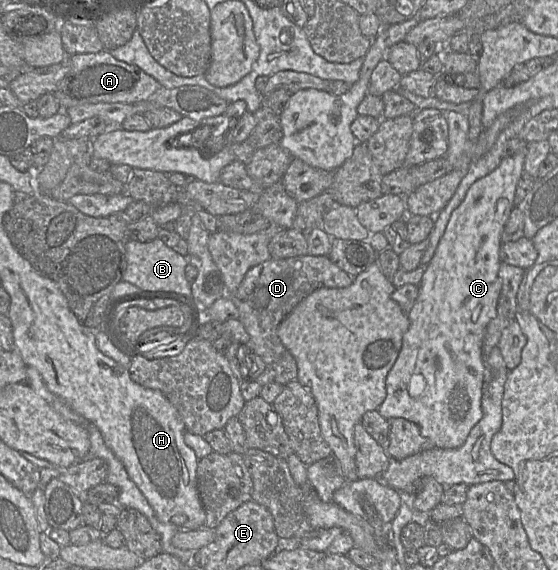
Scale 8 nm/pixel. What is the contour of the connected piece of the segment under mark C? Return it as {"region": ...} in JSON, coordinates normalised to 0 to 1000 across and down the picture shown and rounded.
{"region":[[[927,270],[901,277],[892,293],[878,305],[849,319],[832,351],[812,370],[797,407],[783,432],[772,458],[760,468],[760,481],[751,500],[751,516],[731,551],[733,575],[722,588],[720,609],[713,626],[692,661],[692,698],[679,712],[677,723],[690,735],[722,733],[749,746],[753,761],[776,779],[776,786],[817,788],[828,782],[844,753],[866,732],[864,691],[869,668],[869,625],[866,618],[866,596],[876,565],[889,554],[891,533],[898,512],[898,491],[894,470],[898,465],[896,435],[900,430],[900,409],[921,365],[921,347],[927,323],[939,304],[941,270]]]}

